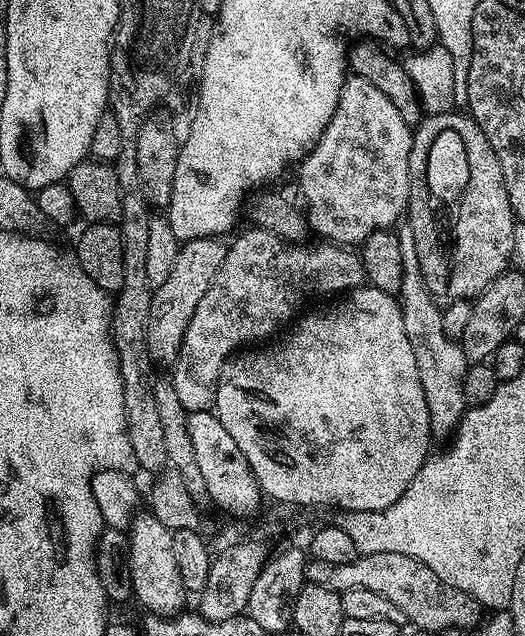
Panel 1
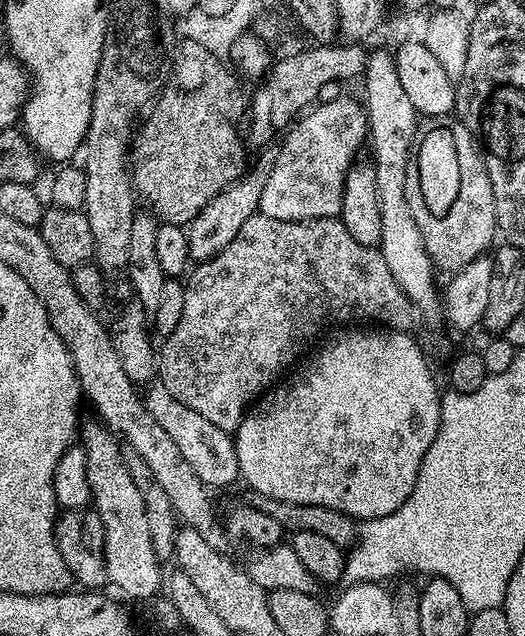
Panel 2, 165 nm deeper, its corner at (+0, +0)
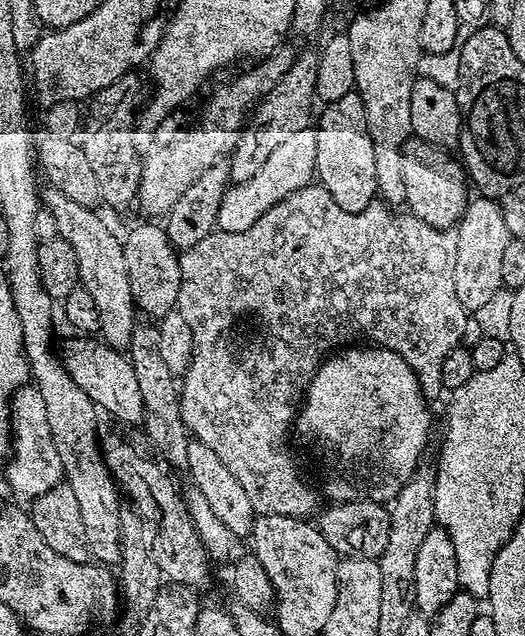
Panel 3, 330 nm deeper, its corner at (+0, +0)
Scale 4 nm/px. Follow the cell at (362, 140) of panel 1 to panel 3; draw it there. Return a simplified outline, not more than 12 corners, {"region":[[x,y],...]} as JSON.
{"region":[[316,129],[282,142],[262,170],[222,198],[219,231],[250,230],[270,206],[307,188]]}

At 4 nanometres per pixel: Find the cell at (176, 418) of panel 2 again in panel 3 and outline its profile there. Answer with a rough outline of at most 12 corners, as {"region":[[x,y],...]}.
{"region":[[72,338],[63,364],[100,410],[143,425],[132,361],[96,338]]}

